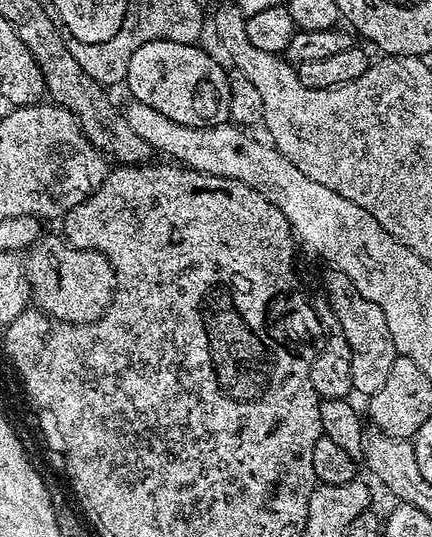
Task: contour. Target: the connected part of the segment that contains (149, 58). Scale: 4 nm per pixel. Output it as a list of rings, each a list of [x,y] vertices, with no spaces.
[[[157,40],[140,46],[140,50],[136,50],[128,62],[124,84],[130,87],[129,95],[133,99],[144,102],[144,106],[152,106],[152,110],[160,110],[164,118],[172,118],[172,122],[180,122],[180,126],[207,128],[230,120],[230,78],[227,69],[222,69],[198,44]]]

